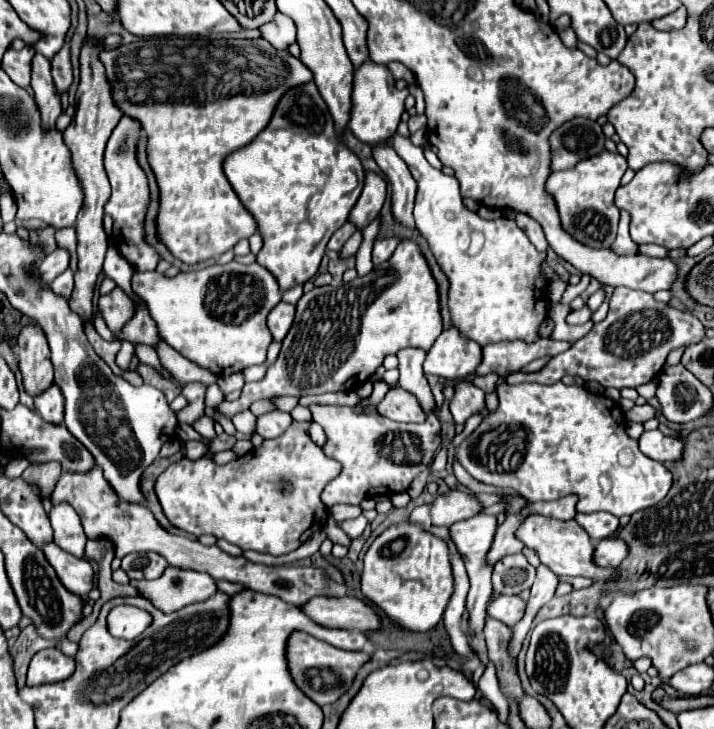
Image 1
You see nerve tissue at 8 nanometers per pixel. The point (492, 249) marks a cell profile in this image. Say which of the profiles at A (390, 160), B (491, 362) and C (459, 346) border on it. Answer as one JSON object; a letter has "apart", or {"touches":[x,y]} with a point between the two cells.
{"A":{"touches":[412,177]},"B":{"touches":[512,341]},"C":{"touches":[465,337]}}

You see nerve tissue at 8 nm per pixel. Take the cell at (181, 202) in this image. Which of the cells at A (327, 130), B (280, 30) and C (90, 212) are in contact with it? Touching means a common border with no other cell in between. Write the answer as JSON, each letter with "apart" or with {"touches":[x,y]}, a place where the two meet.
{"A":{"touches":[245,145]},"B":{"touches":[273,45]},"C":{"touches":[109,83]}}

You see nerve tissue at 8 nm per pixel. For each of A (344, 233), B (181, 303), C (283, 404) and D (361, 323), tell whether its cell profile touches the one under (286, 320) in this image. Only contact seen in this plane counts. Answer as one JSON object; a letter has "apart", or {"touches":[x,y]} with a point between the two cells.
{"A":"apart","B":{"touches":[266,321]},"C":"apart","D":{"touches":[290,326]}}

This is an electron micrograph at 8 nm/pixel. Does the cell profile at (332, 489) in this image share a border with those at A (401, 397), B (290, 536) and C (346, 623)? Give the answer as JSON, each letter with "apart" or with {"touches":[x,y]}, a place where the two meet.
{"A":{"touches":[398,421]},"B":{"touches":[331,479]},"C":"apart"}

